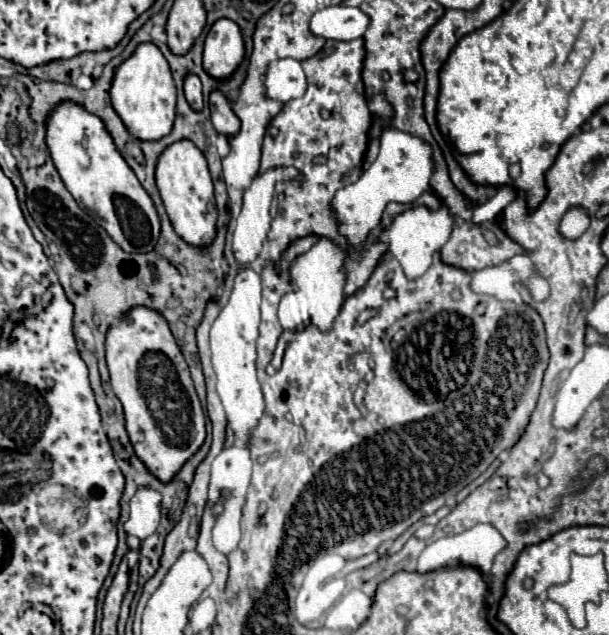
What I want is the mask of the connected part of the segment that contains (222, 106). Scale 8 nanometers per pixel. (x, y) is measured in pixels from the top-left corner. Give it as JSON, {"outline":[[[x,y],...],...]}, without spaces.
{"outline":[[[212,90],[208,104],[210,104],[210,116],[212,116],[214,128],[216,128],[220,134],[226,134],[226,136],[236,134],[238,128],[240,128],[240,120],[238,120],[238,116],[232,112],[230,100],[228,100],[222,92]]]}

